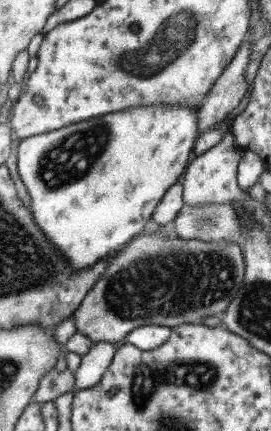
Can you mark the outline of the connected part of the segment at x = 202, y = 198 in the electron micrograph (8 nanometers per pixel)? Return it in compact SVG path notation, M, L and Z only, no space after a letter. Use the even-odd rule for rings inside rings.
M228 129L220 142L206 150L204 154L192 156L185 166L182 177L181 199L186 207L204 207L204 205L224 204L246 198L237 185L236 171L237 162L242 150L234 143L232 132Z

